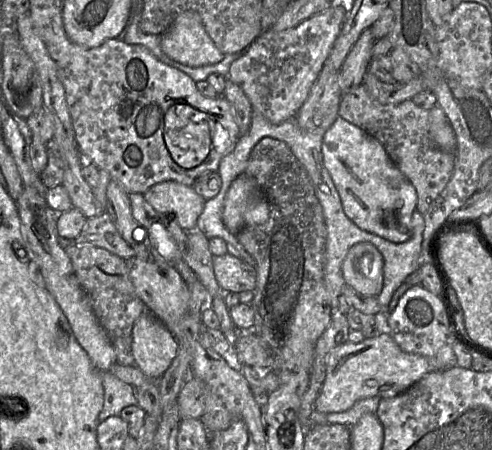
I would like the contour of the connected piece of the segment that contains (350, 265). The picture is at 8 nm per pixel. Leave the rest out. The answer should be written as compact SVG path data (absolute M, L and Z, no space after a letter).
M359 242L342 263L345 284L365 296L378 296L383 288L383 256L369 242Z

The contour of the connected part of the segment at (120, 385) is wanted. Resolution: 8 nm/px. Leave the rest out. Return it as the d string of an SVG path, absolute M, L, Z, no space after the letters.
M101 372L104 388L104 402L99 413L99 421L111 416L119 416L122 409L137 403L134 386L123 382L110 372Z

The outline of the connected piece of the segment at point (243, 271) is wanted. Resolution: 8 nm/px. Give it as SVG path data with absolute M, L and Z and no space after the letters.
M229 253L213 256L214 276L224 292L254 291L256 288L256 264L249 265Z

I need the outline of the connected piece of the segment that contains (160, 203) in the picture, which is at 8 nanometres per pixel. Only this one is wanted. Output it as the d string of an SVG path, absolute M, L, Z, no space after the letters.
M176 181L157 183L151 186L143 197L156 212L171 216L184 230L196 228L206 201L193 186Z

